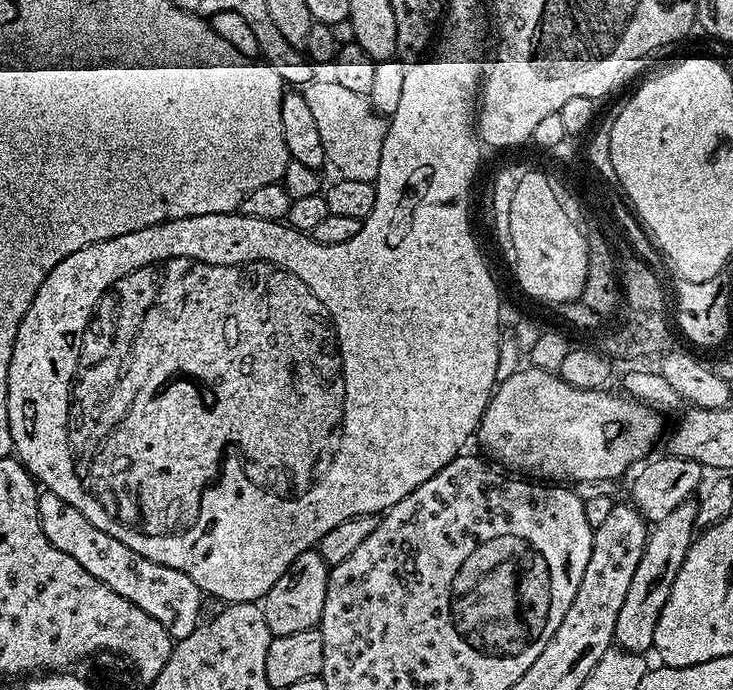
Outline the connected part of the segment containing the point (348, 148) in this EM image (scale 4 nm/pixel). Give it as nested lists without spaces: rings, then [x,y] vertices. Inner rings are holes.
[[[331,78],[322,80],[307,85],[306,97],[325,146],[327,163],[340,168],[339,175],[344,178],[376,177],[382,142],[388,133],[385,117],[373,110],[367,96],[346,90]]]

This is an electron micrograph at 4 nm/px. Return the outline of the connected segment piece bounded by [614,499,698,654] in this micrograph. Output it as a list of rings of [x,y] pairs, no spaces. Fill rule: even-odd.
[[[695,499],[682,502],[682,506],[670,510],[666,518],[655,521],[649,527],[642,558],[638,558],[634,578],[630,578],[630,587],[626,589],[626,598],[622,601],[622,610],[618,610],[618,622],[614,626],[615,643],[628,652],[644,654],[652,648],[658,614],[662,614],[662,606],[666,606],[666,598],[670,598],[670,586],[674,586],[674,578],[678,578],[678,570],[682,568],[682,562],[698,532],[696,503]]]

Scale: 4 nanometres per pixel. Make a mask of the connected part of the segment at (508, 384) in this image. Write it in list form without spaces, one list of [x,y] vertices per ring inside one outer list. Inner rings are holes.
[[[533,366],[521,367],[510,378],[497,383],[480,419],[475,439],[480,440],[484,447],[483,455],[495,461],[501,469],[536,482],[580,486],[576,484],[616,480],[631,464],[639,465],[649,455],[647,452],[655,446],[660,431],[662,436],[665,428],[657,409],[623,395],[615,396],[608,391],[598,388],[586,390],[568,384],[556,372],[547,372]]]

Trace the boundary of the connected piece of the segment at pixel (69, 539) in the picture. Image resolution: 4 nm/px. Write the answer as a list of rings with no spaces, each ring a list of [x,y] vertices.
[[[44,490],[40,492],[38,498],[38,518],[46,538],[62,554],[70,554],[82,570],[89,574],[94,574],[98,582],[110,586],[114,594],[122,594],[134,606],[146,610],[150,618],[158,618],[162,626],[172,635],[173,641],[186,638],[194,634],[197,624],[201,623],[200,599],[202,593],[195,584],[182,570],[174,570],[170,566],[162,566],[158,562],[150,562],[150,558],[142,558],[130,546],[118,542],[118,538],[110,538],[106,530],[98,530],[90,518],[83,516],[70,502],[62,502],[58,494]]]

